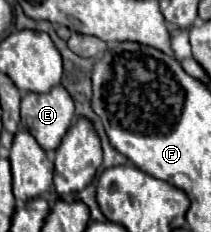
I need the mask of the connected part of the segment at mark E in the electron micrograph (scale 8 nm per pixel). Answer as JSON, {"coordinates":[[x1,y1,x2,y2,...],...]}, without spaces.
{"coordinates":[[56,85,44,95,22,95,20,115,24,129,32,133,40,147,44,151,54,151,74,123,74,101,62,85]]}

